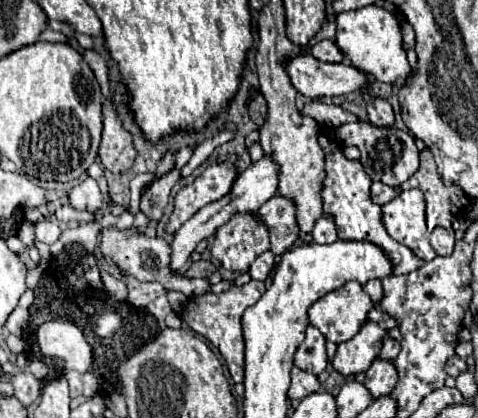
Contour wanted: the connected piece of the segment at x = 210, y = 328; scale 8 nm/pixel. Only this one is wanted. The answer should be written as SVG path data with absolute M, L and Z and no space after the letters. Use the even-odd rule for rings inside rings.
M249 280L243 286L233 286L221 294L205 294L205 296L197 296L191 298L189 304L185 306L185 310L181 312L181 318L187 322L187 326L205 336L215 348L219 348L229 374L233 378L233 382L243 382L243 368L245 368L245 358L243 358L243 332L241 332L241 316L245 312L247 306L255 304L265 292L265 284L259 280Z

